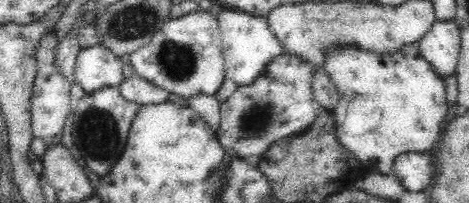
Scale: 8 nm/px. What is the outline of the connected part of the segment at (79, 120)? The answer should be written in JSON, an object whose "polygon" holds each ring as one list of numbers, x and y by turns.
{"polygon":[[101,87,85,94,75,104,68,126,67,141,87,170,96,170,100,176,111,172,112,164,127,146,129,130,139,105,129,102,120,93,120,87]]}

